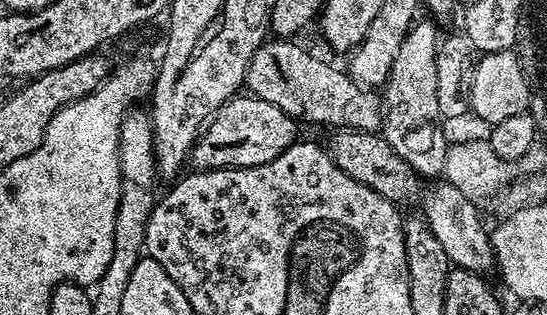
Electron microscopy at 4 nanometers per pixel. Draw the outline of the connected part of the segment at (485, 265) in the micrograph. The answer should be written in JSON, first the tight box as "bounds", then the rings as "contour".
{"bounds":[420,180,495,274],"contour":[[[442,180],[423,192],[420,206],[423,220],[432,230],[437,242],[443,247],[453,267],[479,274],[486,274],[486,271],[495,267],[493,241],[489,231],[486,232],[482,226],[475,201],[470,200],[462,191]]]}

